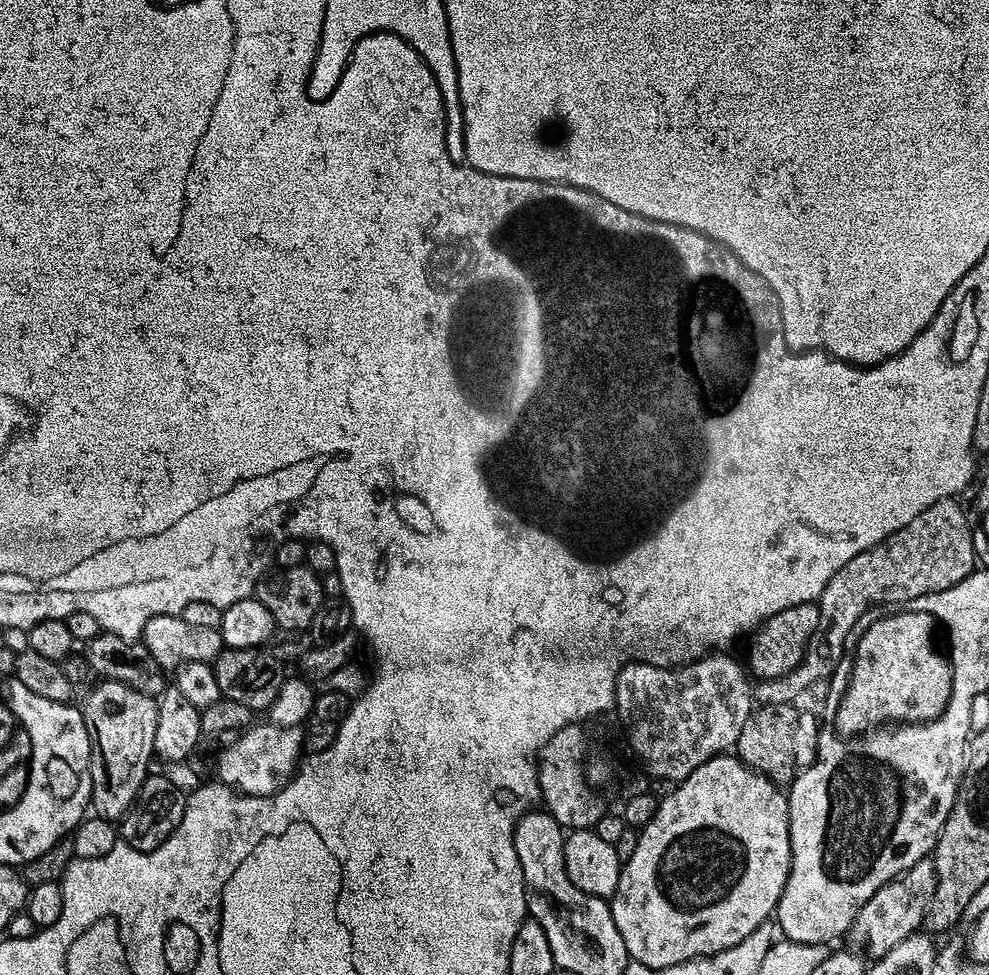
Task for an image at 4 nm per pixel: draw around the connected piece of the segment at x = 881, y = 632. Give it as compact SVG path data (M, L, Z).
M900 610L898 614L886 616L872 623L868 630L863 634L856 648L856 658L850 668L849 686L844 692L843 698L840 699L839 708L833 713L834 730L845 738L851 738L860 735L863 732L871 731L875 727L879 727L890 723L920 723L926 720L932 720L935 716L940 716L942 710L950 702L950 694L952 693L952 666L947 655L944 656L936 649L936 628L938 632L938 621L934 619L929 612L913 612L911 610Z

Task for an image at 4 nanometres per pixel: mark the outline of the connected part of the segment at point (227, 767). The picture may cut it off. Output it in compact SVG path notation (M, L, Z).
M271 722L253 723L235 737L236 740L220 756L216 764L219 783L244 798L271 798L275 792L287 789L302 763L304 729L278 726Z

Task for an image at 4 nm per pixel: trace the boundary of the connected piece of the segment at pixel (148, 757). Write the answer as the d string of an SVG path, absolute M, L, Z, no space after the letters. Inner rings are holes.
M101 679L91 692L83 697L82 711L88 737L92 743L92 798L90 808L97 817L119 822L132 809L141 786L150 775L148 763L154 760L154 734L158 730L158 700L147 696L122 682Z

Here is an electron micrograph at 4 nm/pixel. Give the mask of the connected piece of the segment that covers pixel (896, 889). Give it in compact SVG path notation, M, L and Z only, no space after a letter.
M925 858L914 862L910 870L886 882L858 910L856 921L852 923L850 936L861 944L863 951L872 958L885 955L903 939L921 931L924 915L930 906L930 898L934 898L936 889L936 861Z

